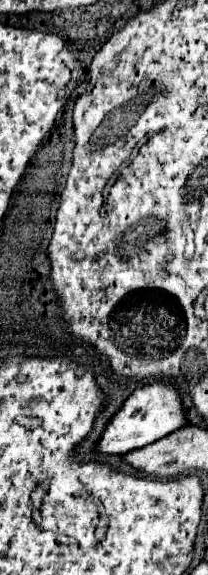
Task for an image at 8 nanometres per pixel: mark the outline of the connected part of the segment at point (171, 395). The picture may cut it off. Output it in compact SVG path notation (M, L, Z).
M165 380L159 382L151 382L145 384L143 388L137 388L127 402L123 404L123 408L111 418L111 422L107 424L103 438L99 440L97 452L101 454L127 454L131 450L143 448L151 442L157 442L161 438L165 438L167 434L189 426L189 420L185 416L185 408L181 402L181 394L179 390Z

